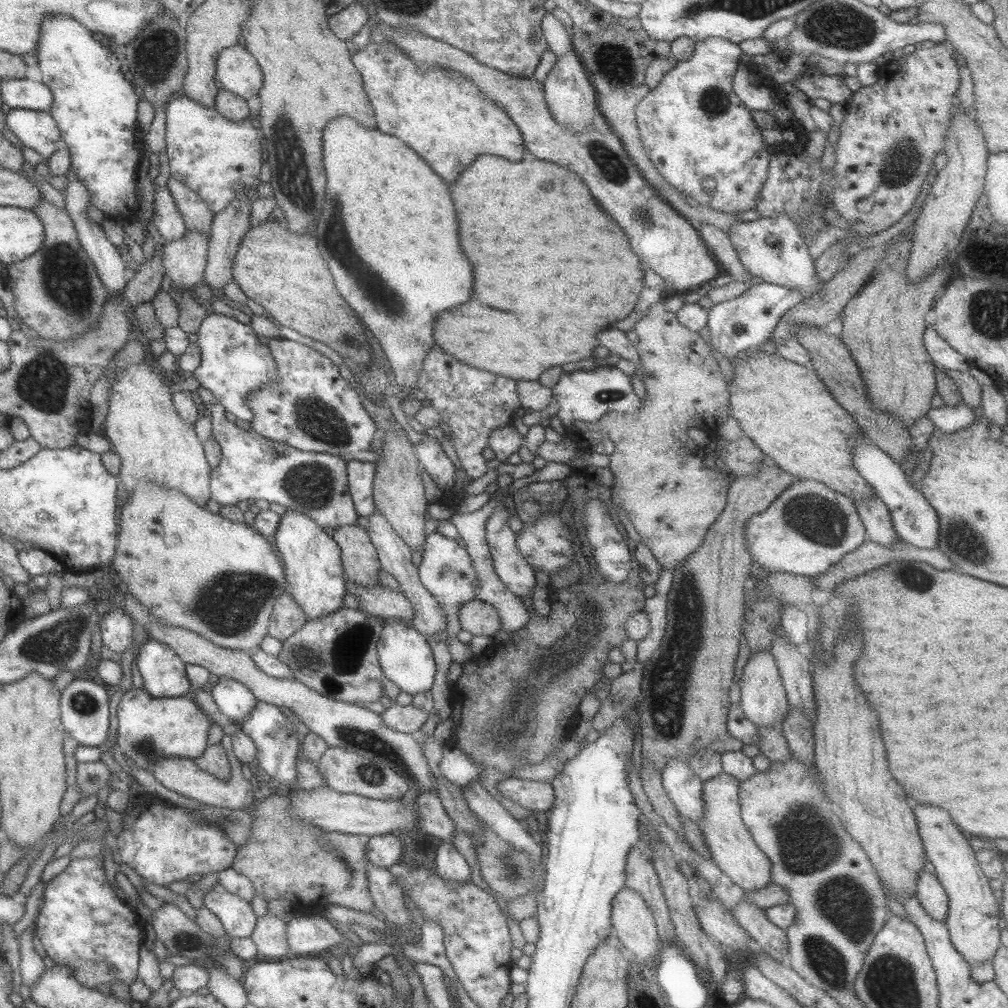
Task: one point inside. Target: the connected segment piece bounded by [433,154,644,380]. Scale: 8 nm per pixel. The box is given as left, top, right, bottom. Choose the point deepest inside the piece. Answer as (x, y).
(530, 248)

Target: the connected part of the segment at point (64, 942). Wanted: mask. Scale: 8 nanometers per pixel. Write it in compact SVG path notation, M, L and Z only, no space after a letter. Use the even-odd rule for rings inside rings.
M104 853L96 857L72 858L65 871L55 877L47 877L44 890L44 906L36 919L37 935L41 940L47 956L56 963L70 965L76 968L76 978L90 990L97 990L100 984L112 985L115 980L131 985L138 979L140 923L142 919L132 905L124 902L110 886L105 873ZM94 910L108 910L112 919L108 922L98 922L92 917Z

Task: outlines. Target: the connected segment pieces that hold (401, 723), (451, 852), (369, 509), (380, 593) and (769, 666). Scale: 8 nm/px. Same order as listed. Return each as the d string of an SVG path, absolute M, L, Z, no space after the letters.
M413 703L406 706L395 704L384 710L381 719L388 728L417 736L428 715L428 712L416 708Z
M442 841L436 851L436 870L450 884L466 884L470 879L470 866L452 843Z
M349 462L347 465L349 493L359 516L369 517L377 512L373 499L375 476L374 463Z
M346 578L348 592L360 600L359 610L383 620L414 620L414 608L399 590L391 589L382 583L365 587Z
M769 651L751 654L746 662L746 666L744 666L739 685L741 689L740 703L745 717L751 720L752 724L758 728L781 725L791 706L779 674L777 662Z

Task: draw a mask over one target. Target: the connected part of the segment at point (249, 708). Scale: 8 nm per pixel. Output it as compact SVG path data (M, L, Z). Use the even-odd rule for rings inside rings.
M219 678L211 688L212 696L224 715L235 723L242 724L253 711L257 698L244 684L232 678Z

